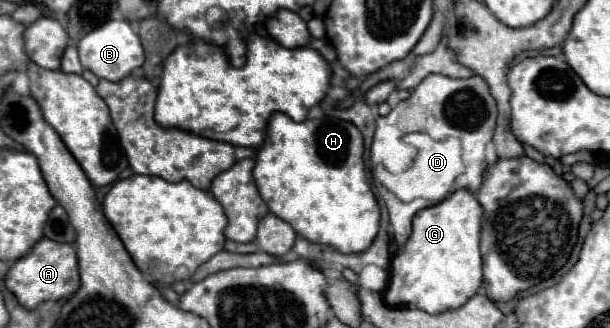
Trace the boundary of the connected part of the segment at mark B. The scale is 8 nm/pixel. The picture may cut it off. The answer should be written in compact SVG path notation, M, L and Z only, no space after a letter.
M110 19L104 25L86 33L78 43L78 53L86 69L90 69L100 79L108 79L108 81L122 81L144 63L144 49L140 37L136 35L134 27L124 19Z

